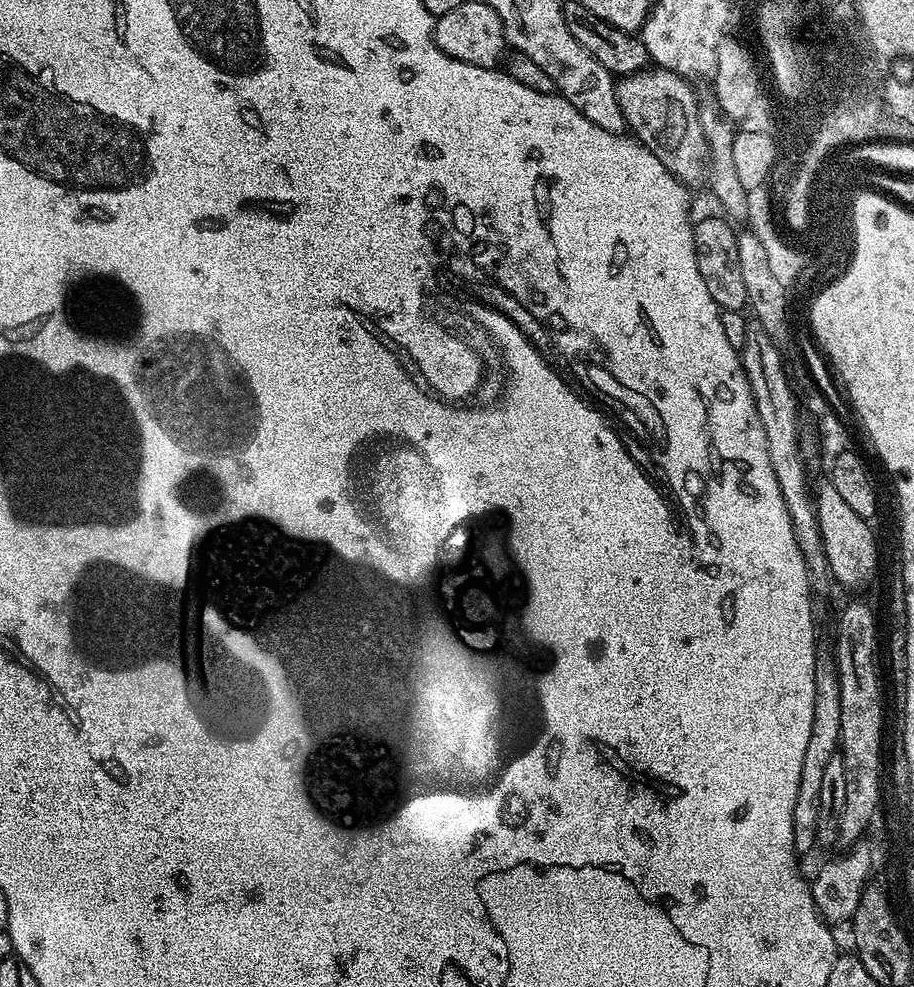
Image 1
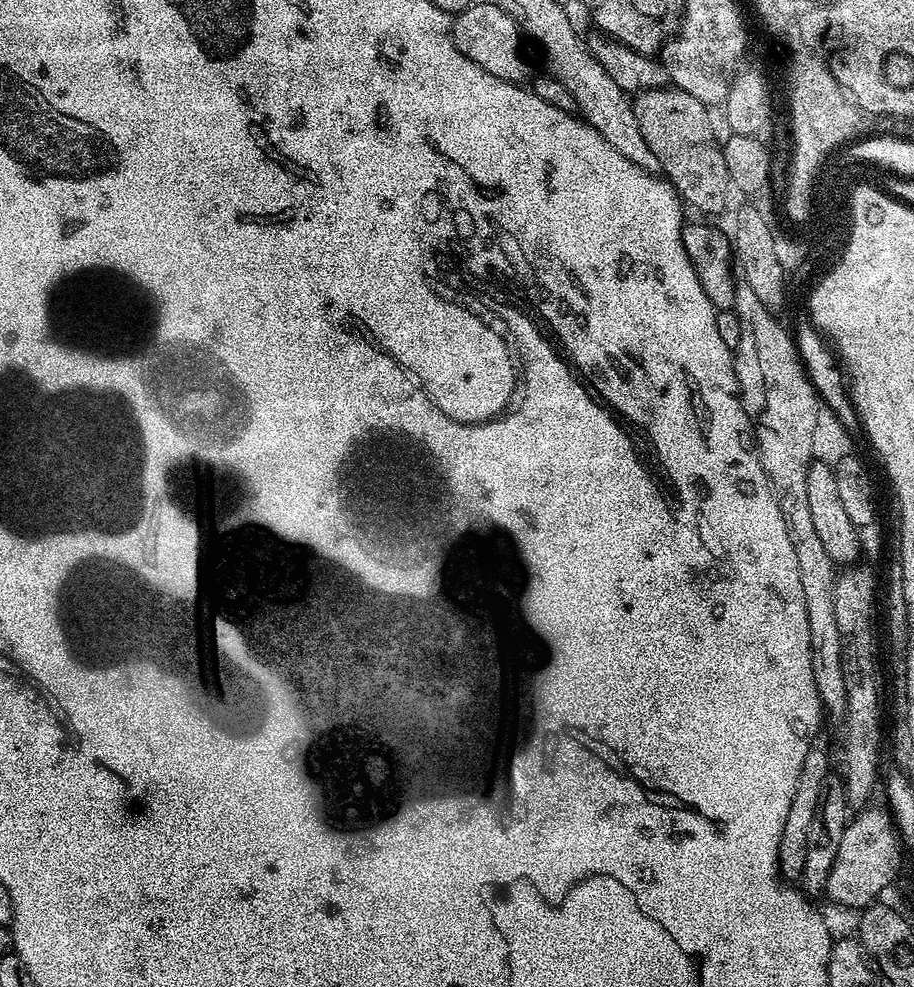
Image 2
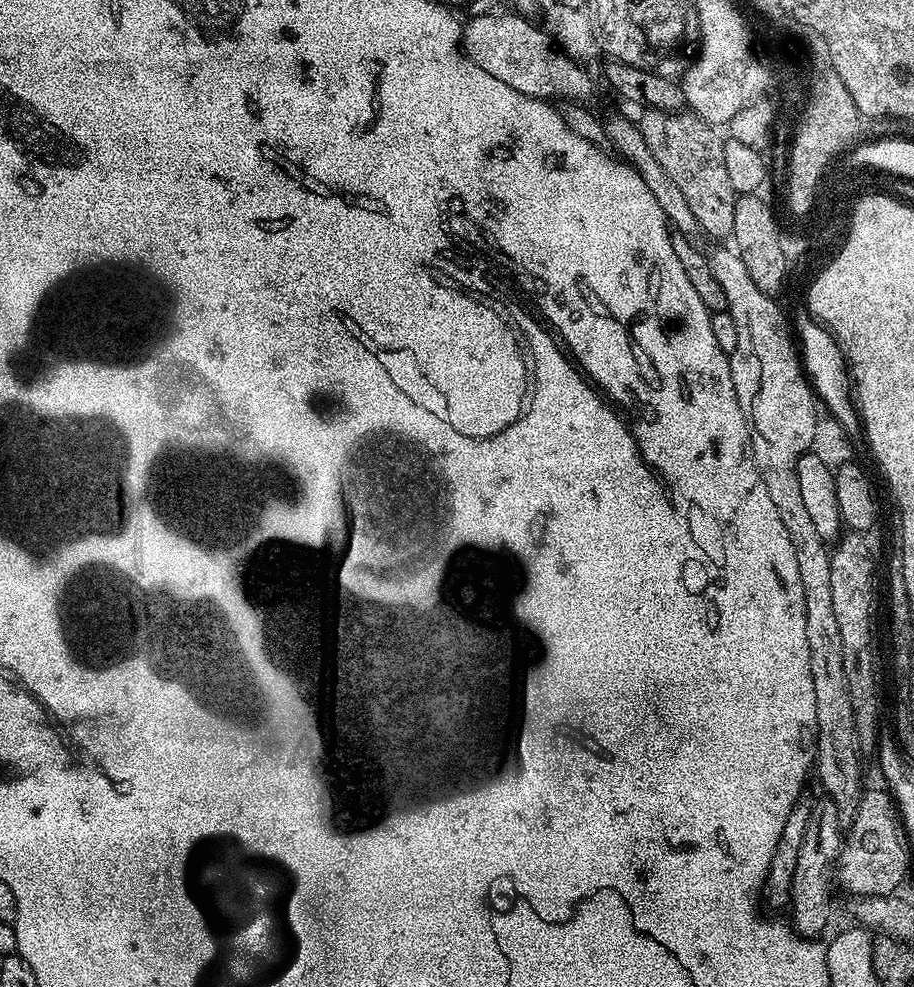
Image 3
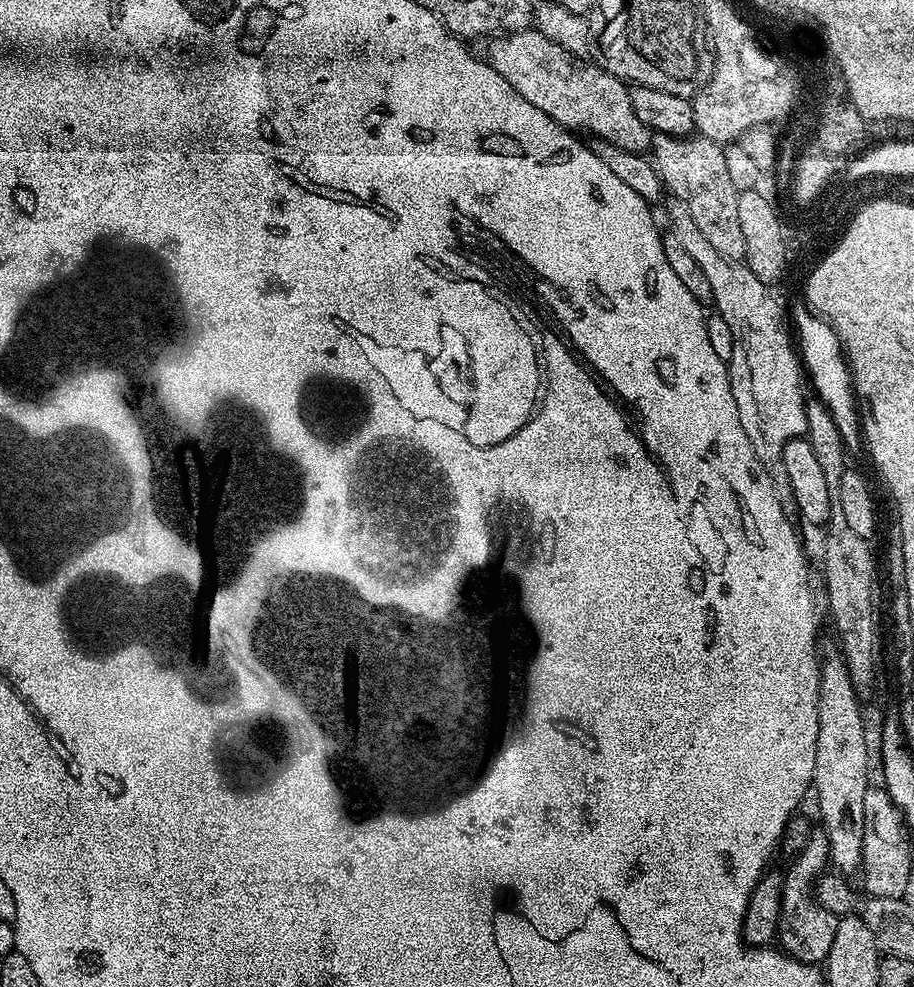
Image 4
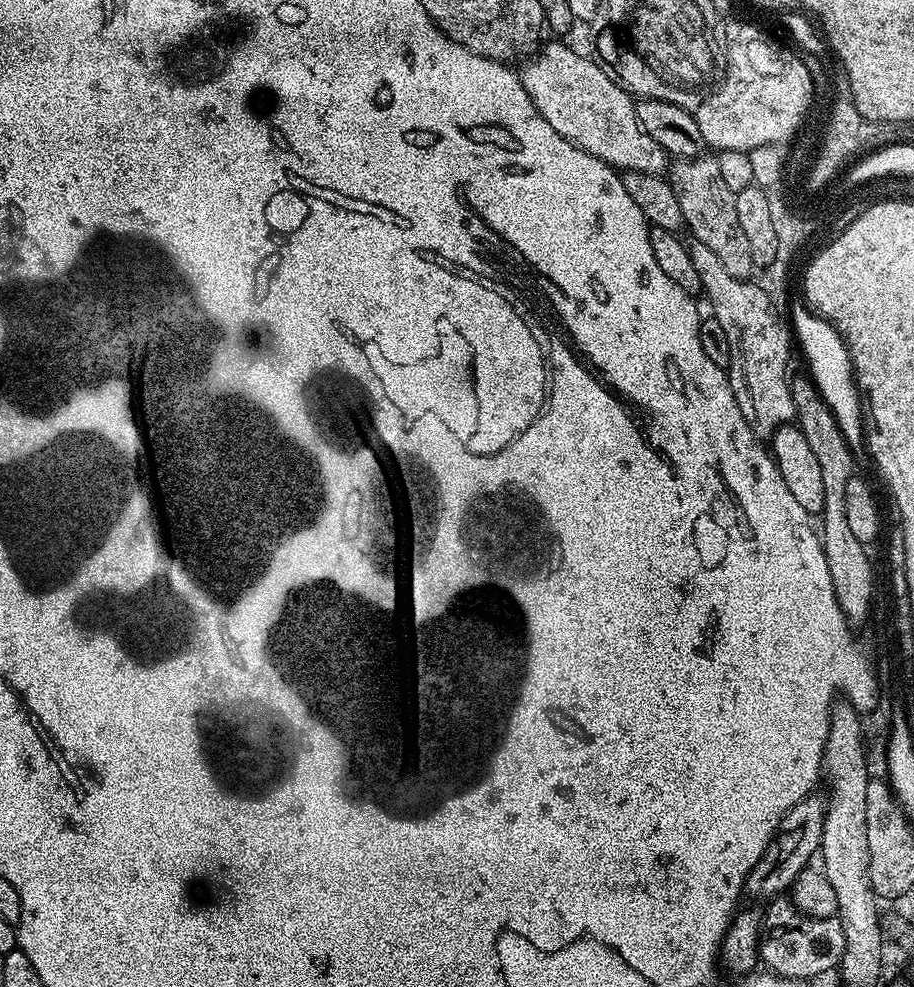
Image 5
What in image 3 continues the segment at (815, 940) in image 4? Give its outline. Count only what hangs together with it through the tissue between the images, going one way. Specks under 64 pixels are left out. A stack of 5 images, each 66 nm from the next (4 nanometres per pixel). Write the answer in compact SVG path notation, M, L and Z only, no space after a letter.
M827 798L821 799L821 801L820 805L817 803L815 807L813 807L812 813L810 814L810 822L806 822L806 835L802 837L802 846L798 849L798 863L794 865L794 882L790 886L790 913L792 912L792 921L790 921L790 924L795 931L799 932L800 935L805 938L819 937L819 932L827 926L828 919L832 916L832 884L834 888L834 877L838 872L838 861L842 847L842 828L840 832L840 816L842 816L841 809L837 808L836 805Z

